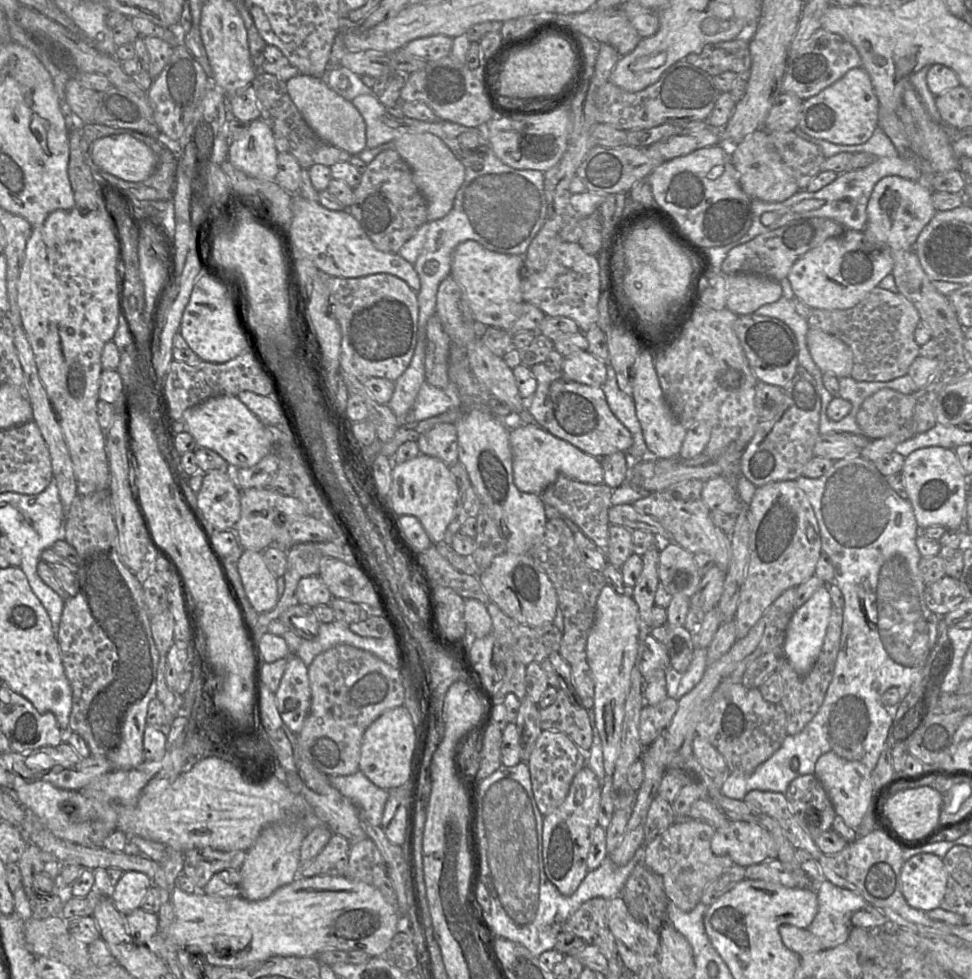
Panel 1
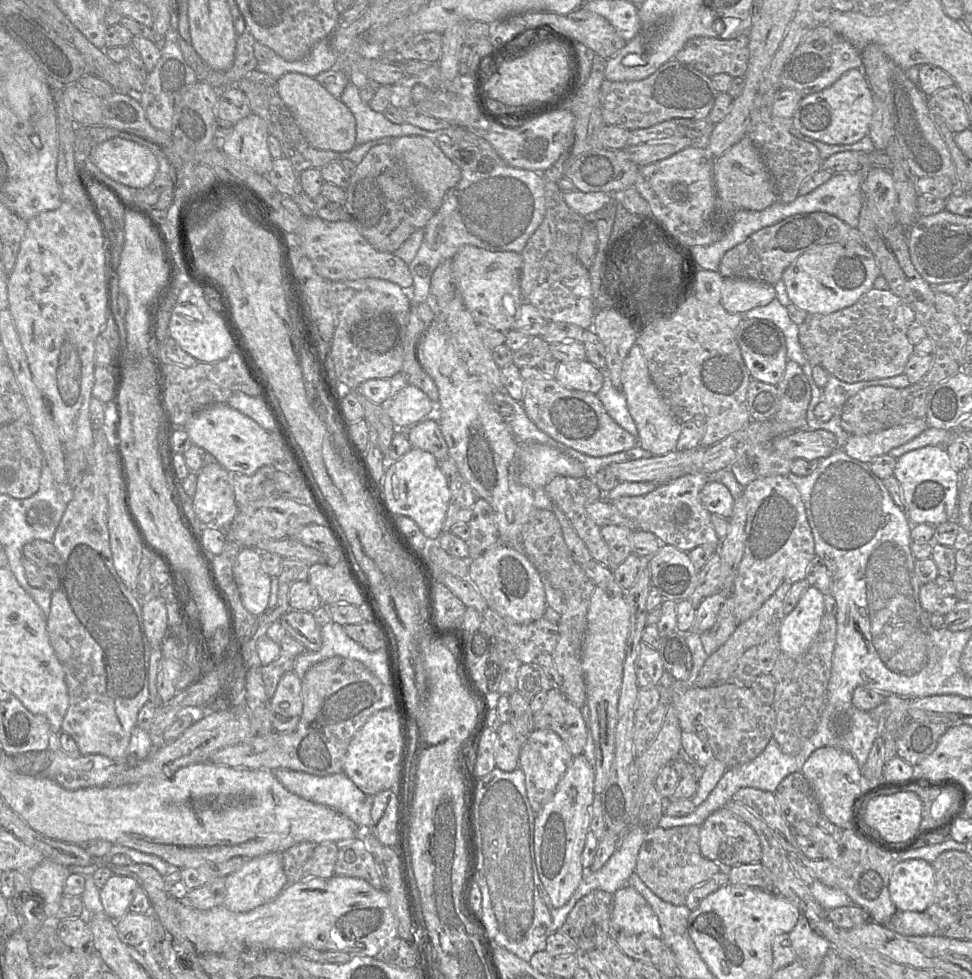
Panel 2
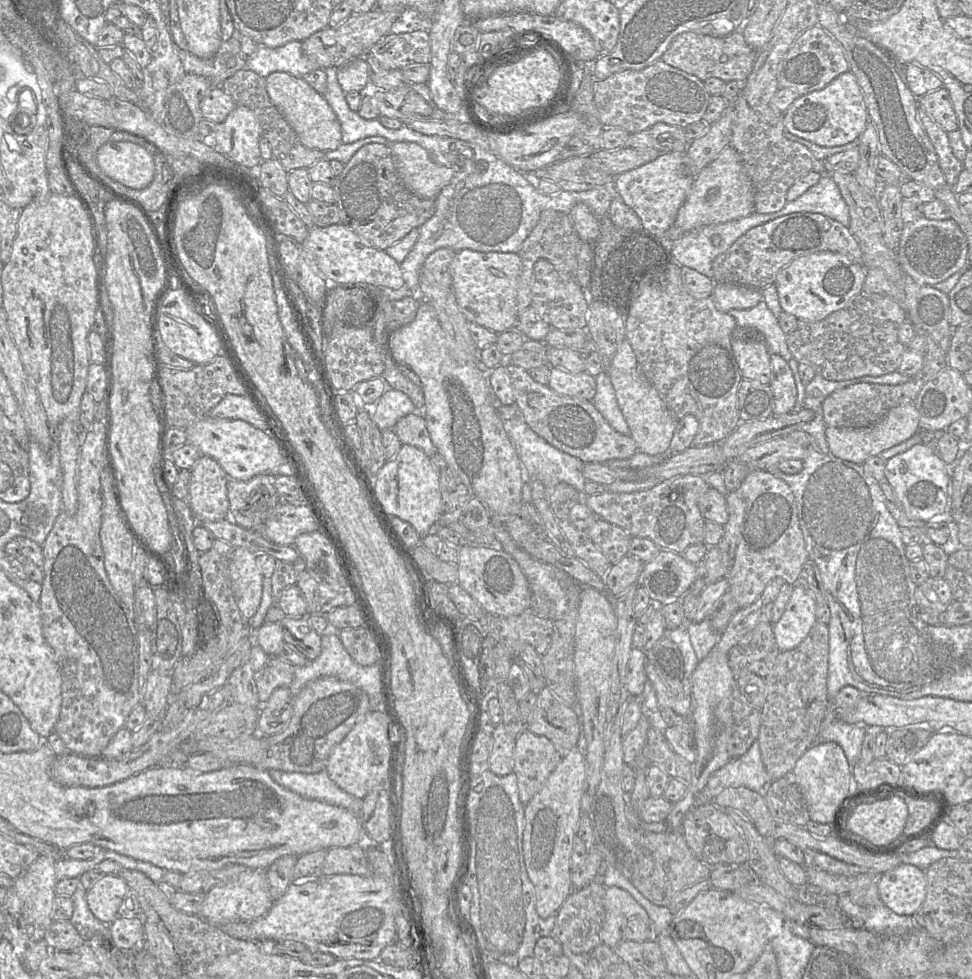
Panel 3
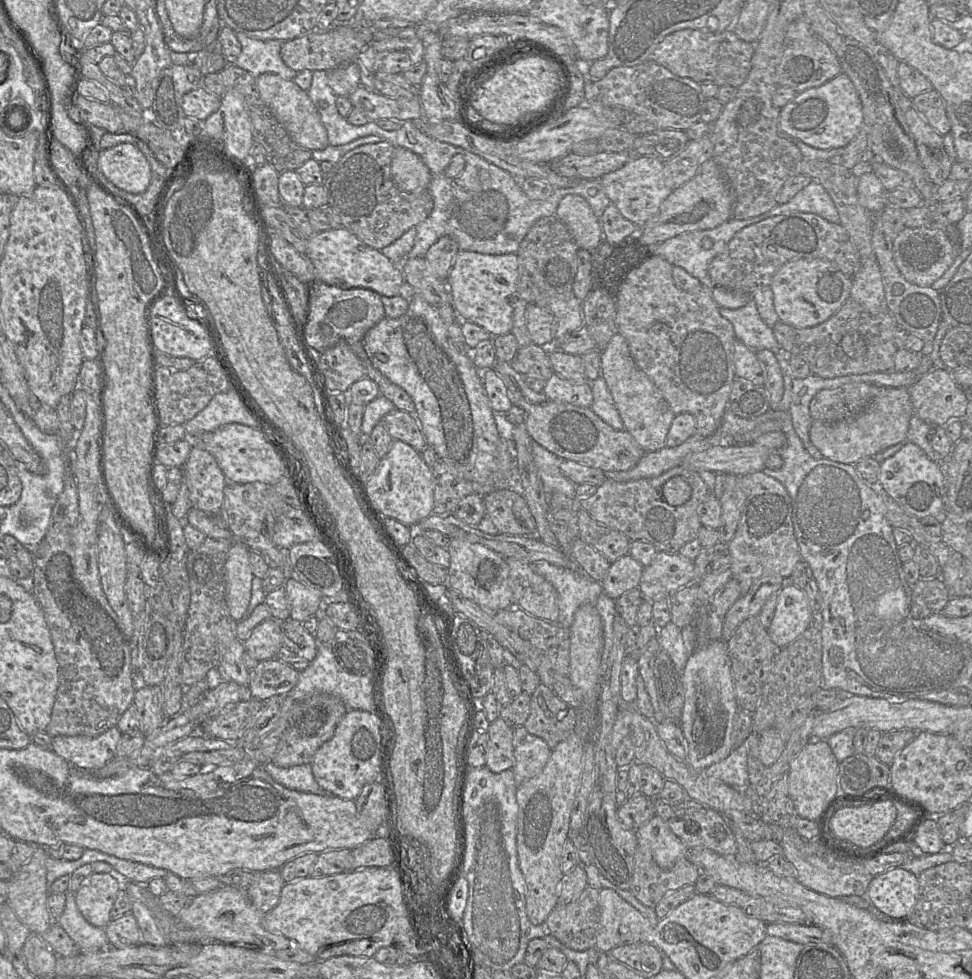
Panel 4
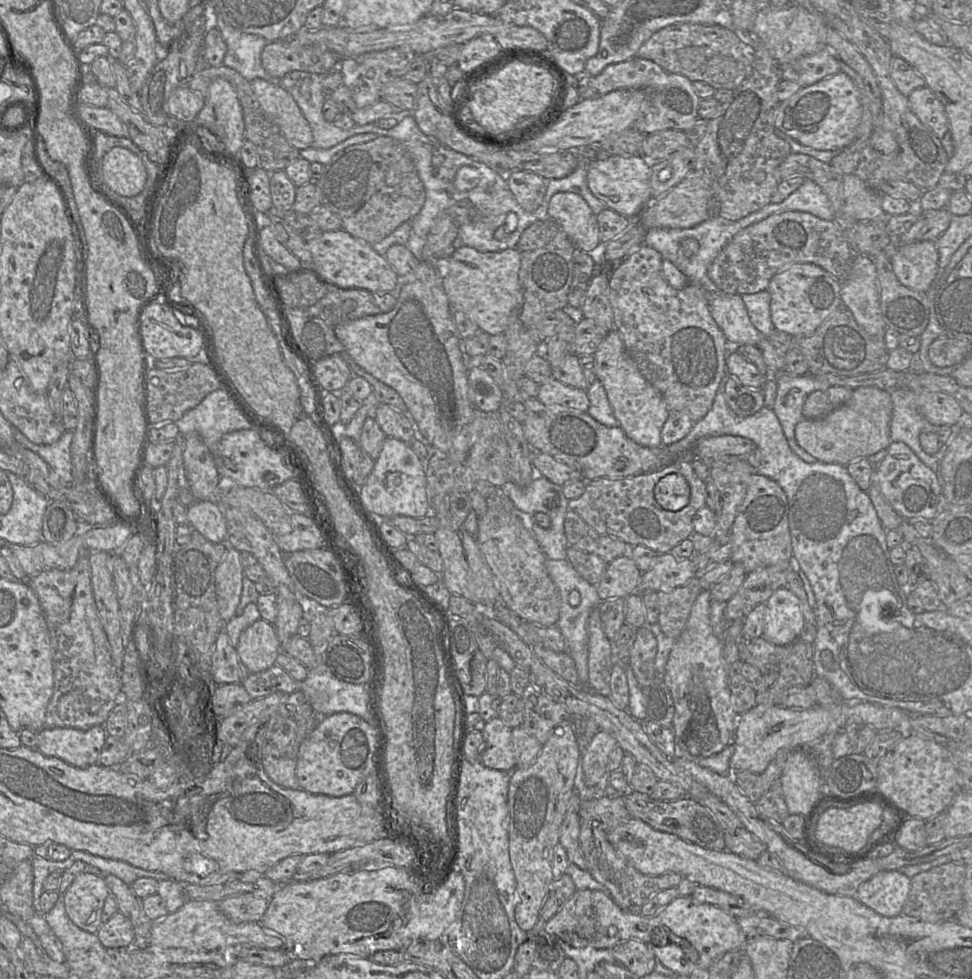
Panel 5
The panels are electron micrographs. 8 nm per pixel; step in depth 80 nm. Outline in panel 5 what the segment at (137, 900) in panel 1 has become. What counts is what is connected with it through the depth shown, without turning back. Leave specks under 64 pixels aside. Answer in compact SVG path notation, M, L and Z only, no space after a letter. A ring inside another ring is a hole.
M80 873L63 894L66 914L80 929L96 933L104 923L103 906L109 895L109 888L101 875Z

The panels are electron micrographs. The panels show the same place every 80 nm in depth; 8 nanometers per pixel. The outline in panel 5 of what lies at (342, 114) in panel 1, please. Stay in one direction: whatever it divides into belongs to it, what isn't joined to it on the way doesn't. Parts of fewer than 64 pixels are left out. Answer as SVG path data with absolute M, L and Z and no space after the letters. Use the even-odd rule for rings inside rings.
M261 78L251 81L251 85L261 108L268 118L279 127L288 143L299 150L311 147L313 143L312 129L291 93L280 84Z

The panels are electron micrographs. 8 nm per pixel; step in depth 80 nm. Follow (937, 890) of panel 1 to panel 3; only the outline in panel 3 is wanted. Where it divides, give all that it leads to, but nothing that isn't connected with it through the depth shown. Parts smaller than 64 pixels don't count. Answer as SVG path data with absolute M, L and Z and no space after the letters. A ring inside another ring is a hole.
M900 863L878 878L882 904L898 915L913 916L922 906L926 894L925 871Z

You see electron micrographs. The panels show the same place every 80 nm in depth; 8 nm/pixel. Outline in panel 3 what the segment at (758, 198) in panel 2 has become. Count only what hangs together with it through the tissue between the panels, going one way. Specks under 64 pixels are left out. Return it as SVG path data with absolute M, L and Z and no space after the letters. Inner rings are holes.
M728 146L693 180L689 194L677 213L674 227L687 234L705 226L746 217L754 212L752 182L737 152Z

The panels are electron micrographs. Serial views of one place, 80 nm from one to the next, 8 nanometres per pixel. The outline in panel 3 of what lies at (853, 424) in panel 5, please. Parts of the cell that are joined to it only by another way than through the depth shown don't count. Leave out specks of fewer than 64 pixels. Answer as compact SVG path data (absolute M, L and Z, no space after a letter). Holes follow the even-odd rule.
M914 403L904 404L890 409L878 422L858 428L826 427L825 437L829 452L842 460L863 464L868 458L878 456L883 451L909 439L918 431L919 412Z

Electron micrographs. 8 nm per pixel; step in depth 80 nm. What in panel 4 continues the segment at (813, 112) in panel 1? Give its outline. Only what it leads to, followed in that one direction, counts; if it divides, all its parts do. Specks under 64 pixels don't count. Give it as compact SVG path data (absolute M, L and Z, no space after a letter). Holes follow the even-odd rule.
M843 72L821 86L806 89L780 109L780 128L814 148L846 147L863 127L862 104L851 79Z

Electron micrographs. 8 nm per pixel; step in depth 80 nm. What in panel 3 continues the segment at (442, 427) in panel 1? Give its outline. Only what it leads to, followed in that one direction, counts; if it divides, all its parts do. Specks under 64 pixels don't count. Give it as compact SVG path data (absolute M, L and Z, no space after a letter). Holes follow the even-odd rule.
M413 412L402 417L393 430L403 444L419 448L428 456L437 453L421 412Z

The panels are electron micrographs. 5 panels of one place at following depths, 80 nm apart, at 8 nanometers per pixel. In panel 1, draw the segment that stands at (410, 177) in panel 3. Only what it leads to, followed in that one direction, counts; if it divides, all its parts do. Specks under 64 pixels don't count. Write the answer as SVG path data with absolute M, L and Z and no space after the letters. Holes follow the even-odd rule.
M405 133L392 141L395 150L410 166L414 182L426 200L428 221L444 217L452 209L456 193L464 181L464 165L443 140L432 133Z

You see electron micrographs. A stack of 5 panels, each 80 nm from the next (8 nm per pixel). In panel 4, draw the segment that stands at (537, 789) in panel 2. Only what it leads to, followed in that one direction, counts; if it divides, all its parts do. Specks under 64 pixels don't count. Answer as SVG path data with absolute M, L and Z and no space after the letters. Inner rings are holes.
M524 726L514 727L512 771L517 784L539 775L551 753L552 748L544 739L531 734Z

